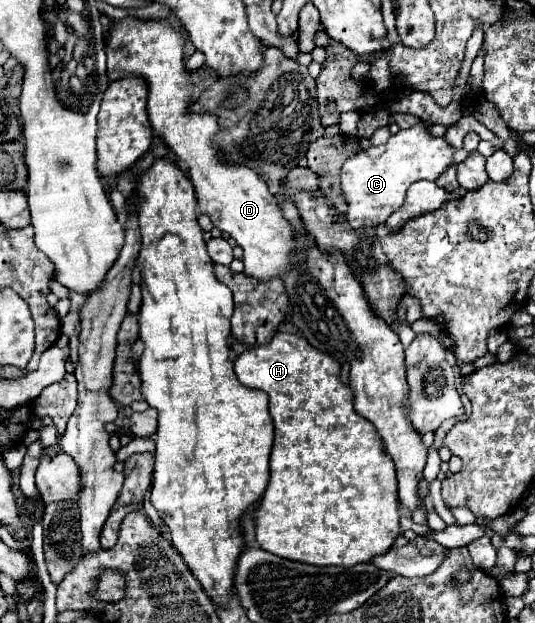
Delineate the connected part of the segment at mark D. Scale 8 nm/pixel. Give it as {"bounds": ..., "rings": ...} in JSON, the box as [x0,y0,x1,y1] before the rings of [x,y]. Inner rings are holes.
{"bounds":[106,17,294,279],"rings":[[[124,17],[112,21],[110,35],[106,37],[106,55],[108,55],[108,79],[118,81],[128,75],[142,77],[148,87],[148,119],[152,125],[154,135],[166,143],[166,147],[174,153],[174,157],[188,167],[190,181],[196,189],[196,201],[198,201],[198,211],[208,215],[212,225],[218,227],[220,231],[228,233],[236,245],[244,249],[244,273],[258,277],[258,279],[268,279],[268,277],[278,277],[282,271],[288,269],[288,263],[292,261],[292,251],[294,251],[294,229],[292,225],[284,219],[278,203],[274,201],[272,193],[268,191],[266,183],[246,165],[236,165],[228,163],[224,155],[218,151],[218,145],[214,143],[214,137],[218,133],[218,121],[216,115],[204,111],[204,113],[192,113],[190,111],[190,99],[194,93],[194,85],[190,81],[192,73],[186,69],[184,61],[184,35],[174,29],[166,19],[138,19],[138,17]]]}

